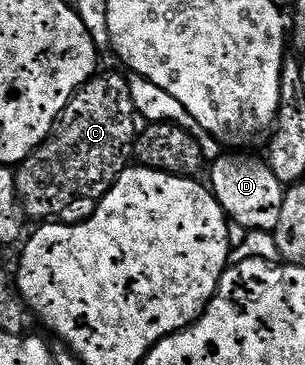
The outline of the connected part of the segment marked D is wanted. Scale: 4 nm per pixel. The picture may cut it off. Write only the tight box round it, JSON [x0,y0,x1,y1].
[208,153,286,233]

